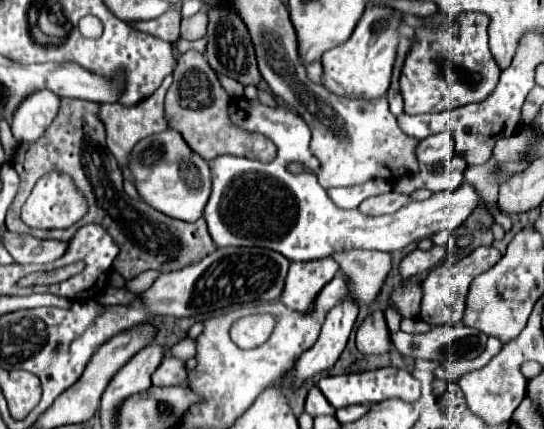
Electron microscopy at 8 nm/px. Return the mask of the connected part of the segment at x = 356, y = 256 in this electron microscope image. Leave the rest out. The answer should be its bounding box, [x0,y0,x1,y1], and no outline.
[333,251,391,305]

